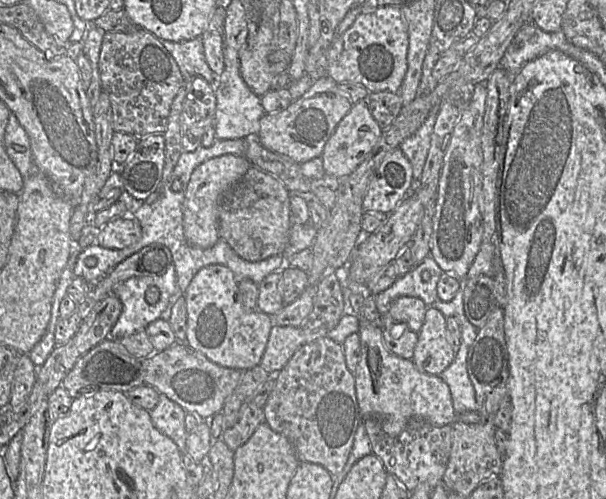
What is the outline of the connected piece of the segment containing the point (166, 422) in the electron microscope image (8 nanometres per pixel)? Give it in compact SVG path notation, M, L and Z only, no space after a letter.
M160 393L157 405L149 413L153 426L171 438L181 454L187 454L186 439L189 433L184 423L187 412L178 403Z

